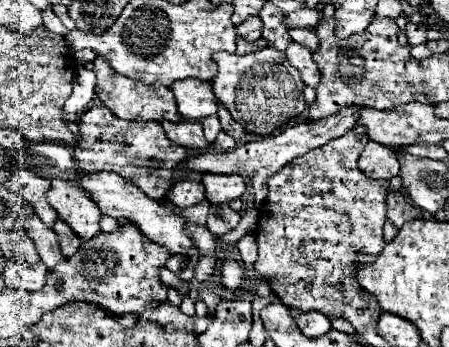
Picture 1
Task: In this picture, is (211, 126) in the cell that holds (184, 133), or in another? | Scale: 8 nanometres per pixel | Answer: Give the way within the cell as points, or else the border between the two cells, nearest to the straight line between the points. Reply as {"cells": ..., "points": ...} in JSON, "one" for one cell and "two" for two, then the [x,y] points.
{"cells":"two","points":[[202,123],[204,135],[207,139],[208,145],[213,146]]}

